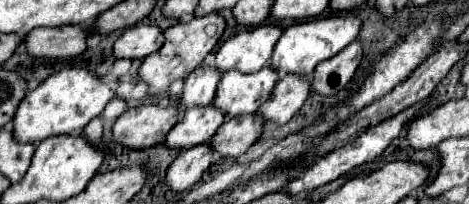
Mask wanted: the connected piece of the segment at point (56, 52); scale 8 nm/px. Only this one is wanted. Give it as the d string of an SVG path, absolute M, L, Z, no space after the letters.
M78 24L66 28L34 28L26 38L26 48L32 56L68 58L82 54L88 48L88 38L90 28Z

